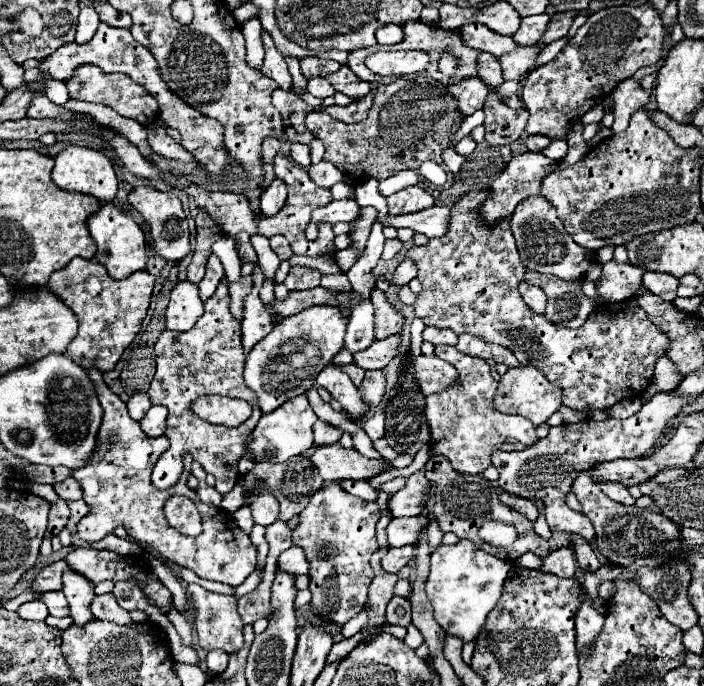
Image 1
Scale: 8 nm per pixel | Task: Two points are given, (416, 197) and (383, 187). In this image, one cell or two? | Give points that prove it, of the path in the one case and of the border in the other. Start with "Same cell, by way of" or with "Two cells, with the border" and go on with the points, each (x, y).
Two cells, with the border (386, 197), (391, 196), (392, 194), (395, 194), (396, 192), (399, 192), (400, 190), (403, 190), (404, 188), (407, 188), (411, 185), (422, 185)

